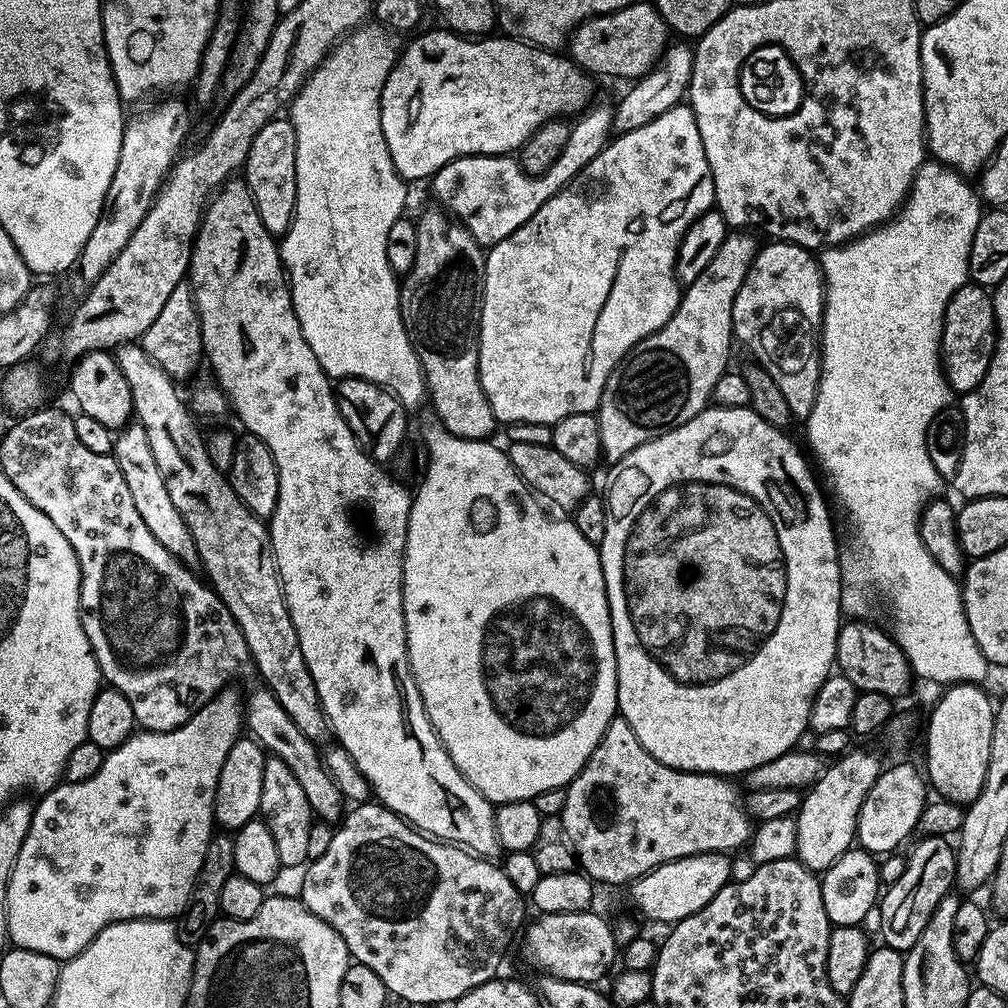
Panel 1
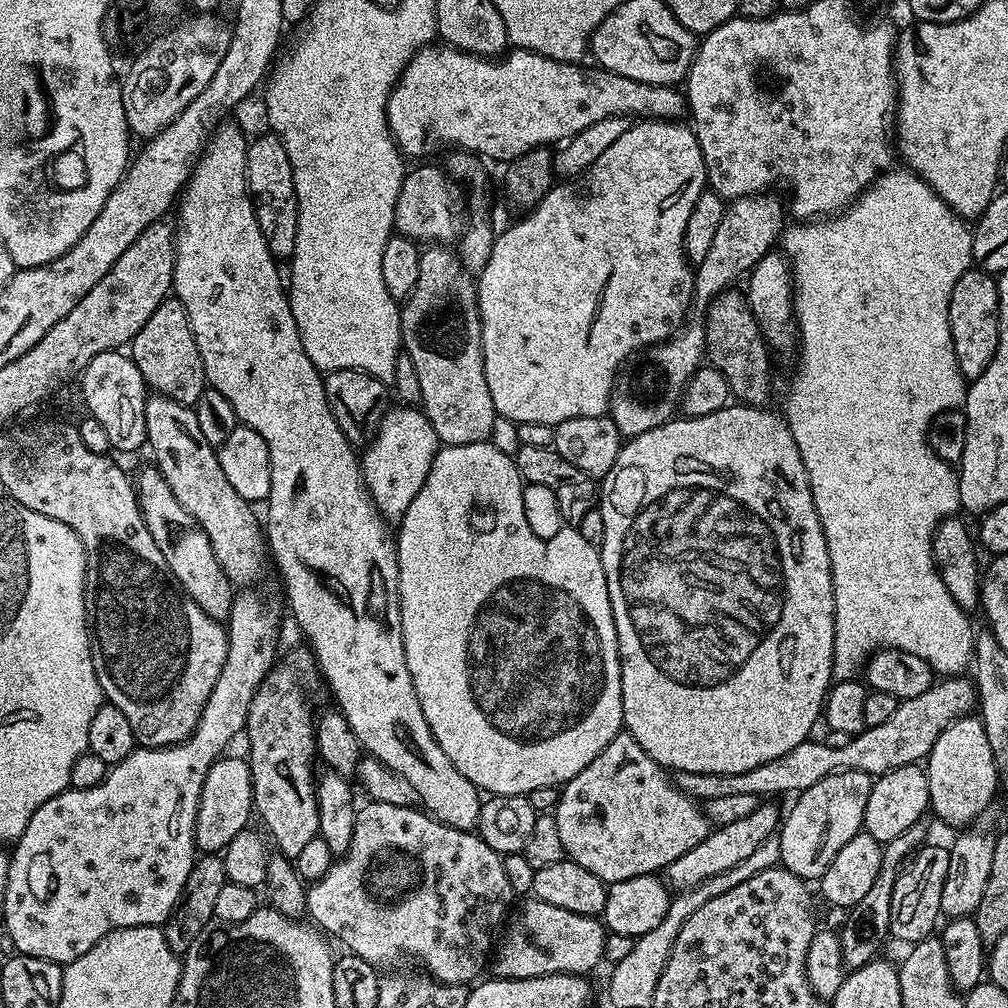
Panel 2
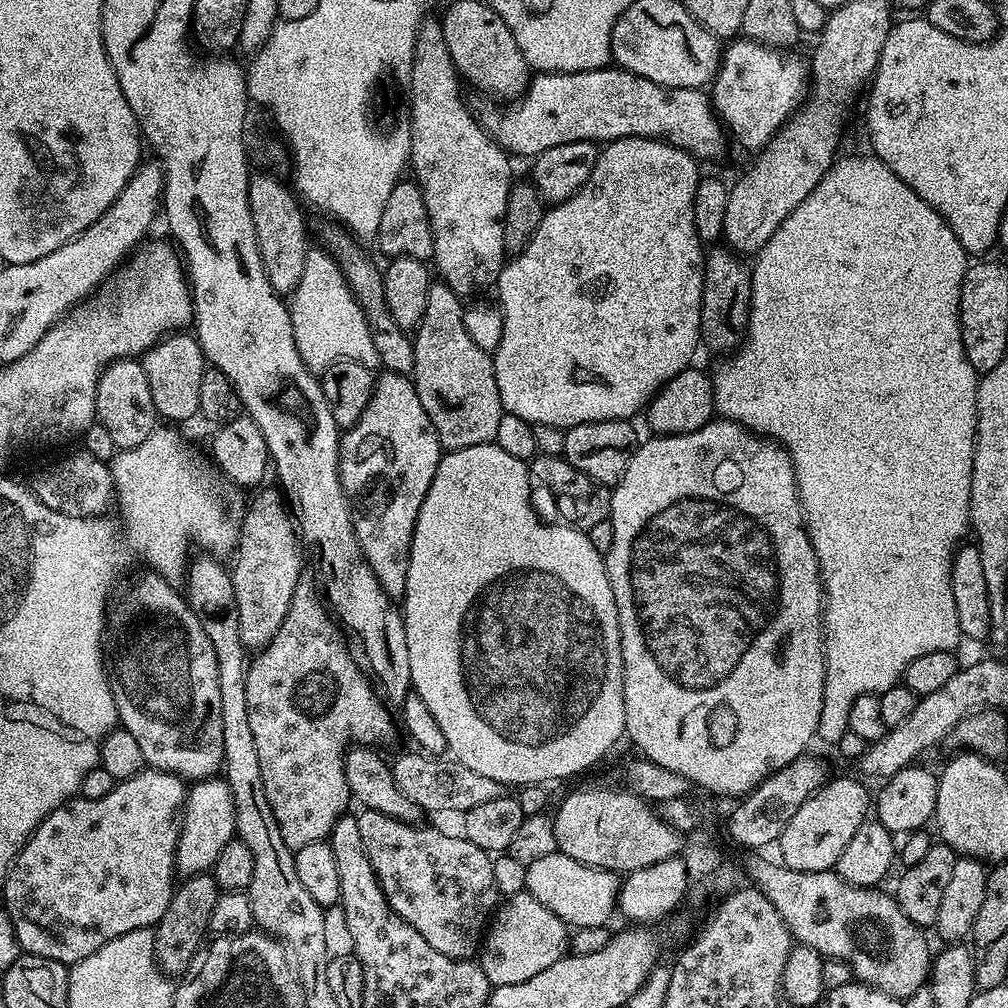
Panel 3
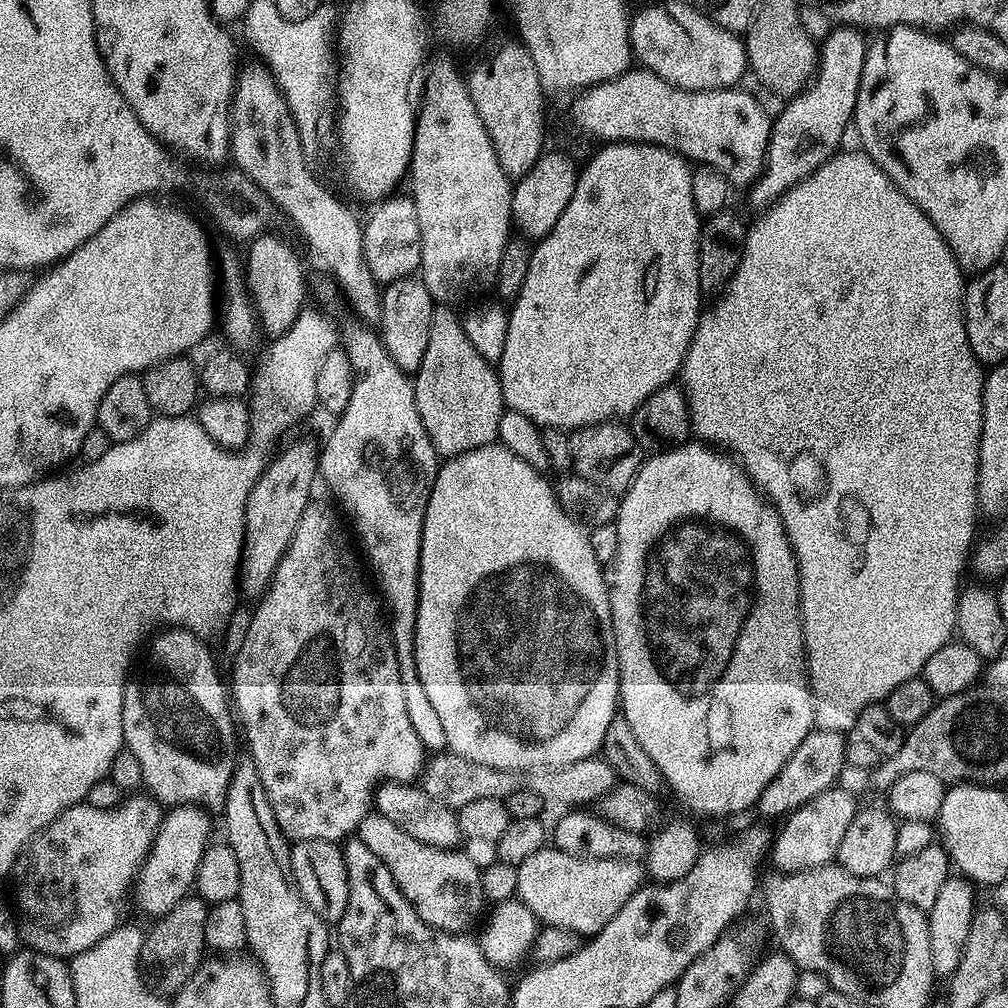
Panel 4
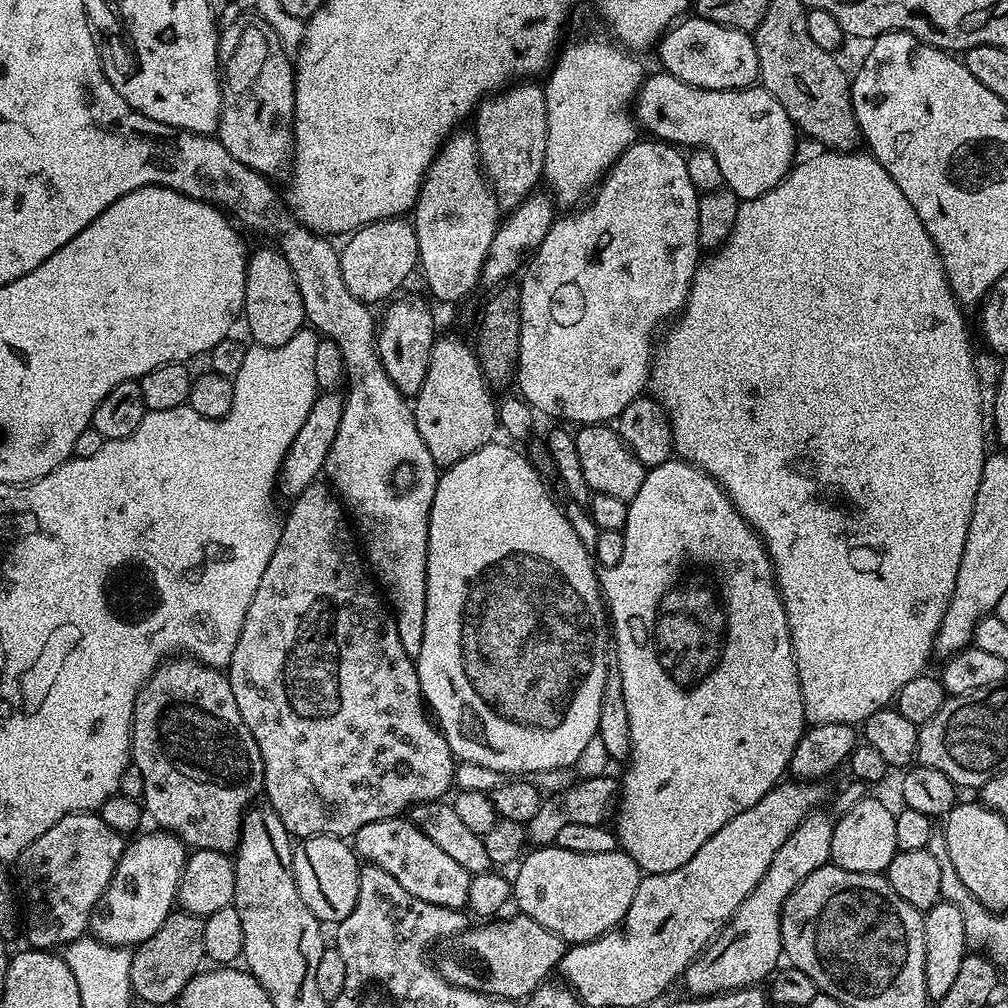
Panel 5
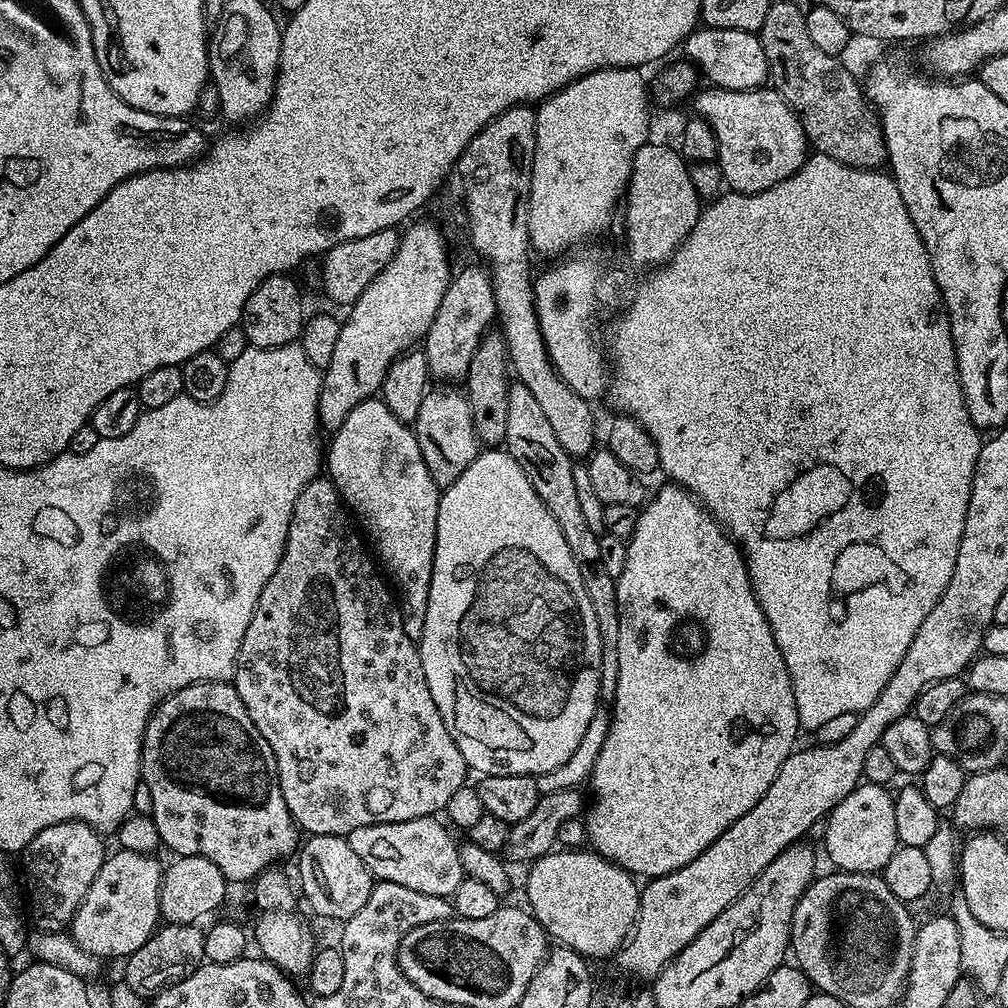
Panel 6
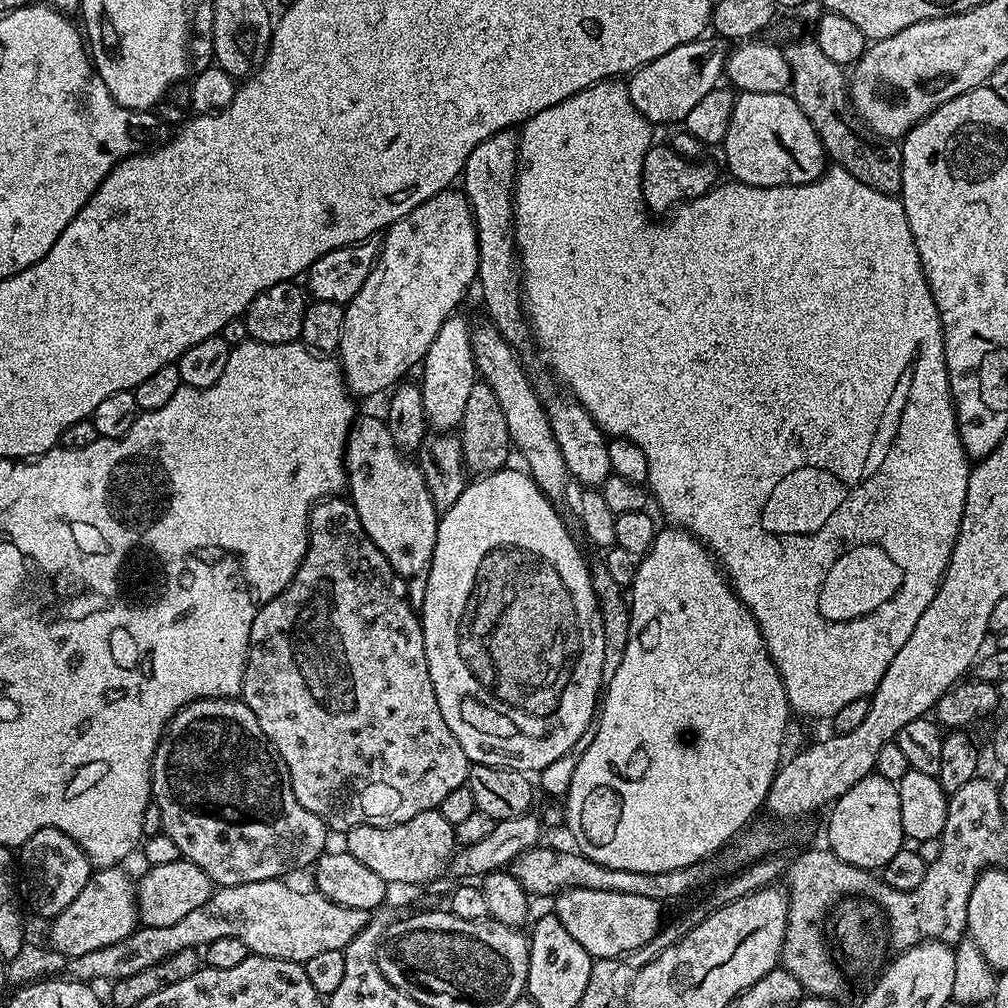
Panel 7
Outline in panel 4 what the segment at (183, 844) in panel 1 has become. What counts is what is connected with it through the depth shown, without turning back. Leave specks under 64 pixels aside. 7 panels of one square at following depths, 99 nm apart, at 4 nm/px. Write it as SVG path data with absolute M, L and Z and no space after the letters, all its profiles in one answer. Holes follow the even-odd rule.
M296 440L281 456L273 455L267 461L263 474L254 482L254 490L250 490L250 498L246 502L244 511L244 551L240 561L238 573L238 588L251 598L263 596L268 589L268 583L272 581L272 575L278 570L278 562L286 554L290 542L294 538L294 530L302 518L302 510L313 499L312 483L318 480L318 444L312 440ZM147 794L129 795L117 808L110 810L94 810L94 806L81 802L54 818L50 826L28 843L12 865L10 881L16 891L14 912L18 917L21 941L33 952L71 958L82 954L82 950L90 950L94 942L120 927L124 903L129 903L134 881L148 859L161 819L162 806Z

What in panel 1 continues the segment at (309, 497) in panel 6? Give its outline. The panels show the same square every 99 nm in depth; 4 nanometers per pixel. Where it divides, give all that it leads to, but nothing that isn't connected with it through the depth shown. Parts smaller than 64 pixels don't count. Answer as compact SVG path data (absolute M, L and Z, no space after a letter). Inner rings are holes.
M269 755L264 762L259 815L270 830L270 835L274 837L281 865L285 869L296 867L299 869L308 860L310 830L314 823L312 807L298 778L294 778L294 774L288 769L286 762L282 762L274 755Z

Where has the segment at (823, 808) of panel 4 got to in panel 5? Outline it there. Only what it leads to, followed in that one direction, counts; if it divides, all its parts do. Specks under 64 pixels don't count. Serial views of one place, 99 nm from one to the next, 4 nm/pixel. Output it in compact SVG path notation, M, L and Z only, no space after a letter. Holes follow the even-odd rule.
M824 810L811 812L800 823L798 830L794 830L794 834L790 834L790 838L782 842L778 854L774 854L774 862L770 862L770 870L762 874L762 882L754 886L746 902L738 906L727 926L685 970L682 984L692 991L689 993L693 997L717 996L719 992L729 992L735 988L750 988L767 981L777 971L783 953L780 933L780 911L783 903L807 875L832 859L830 838L834 820L828 812L827 814Z

